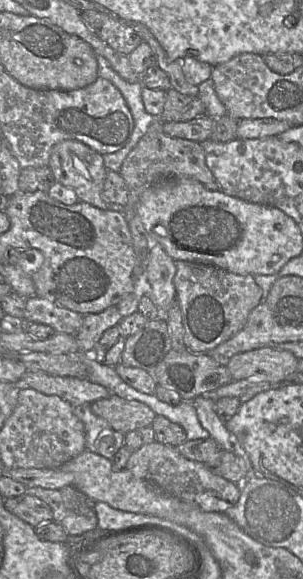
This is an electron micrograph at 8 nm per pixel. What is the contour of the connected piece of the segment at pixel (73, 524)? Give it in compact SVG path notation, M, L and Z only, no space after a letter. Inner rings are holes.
M73 485L64 486L59 489L29 487L25 489L25 493L36 496L46 502L52 510L52 520L60 524L68 535L80 535L86 531L98 528L95 501Z

